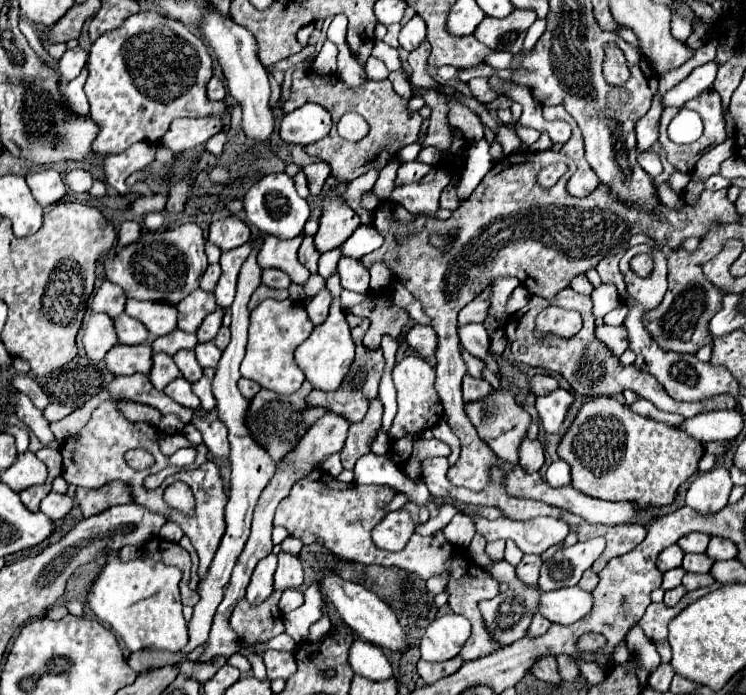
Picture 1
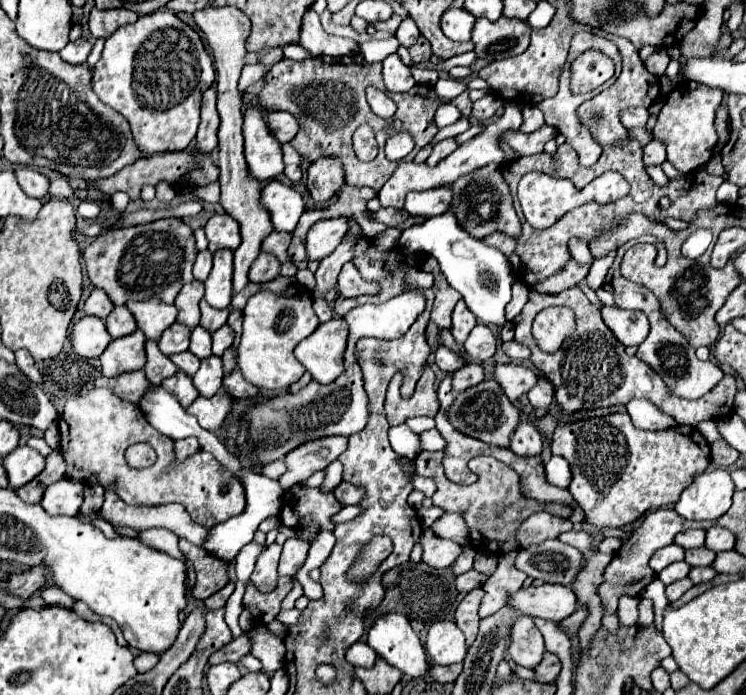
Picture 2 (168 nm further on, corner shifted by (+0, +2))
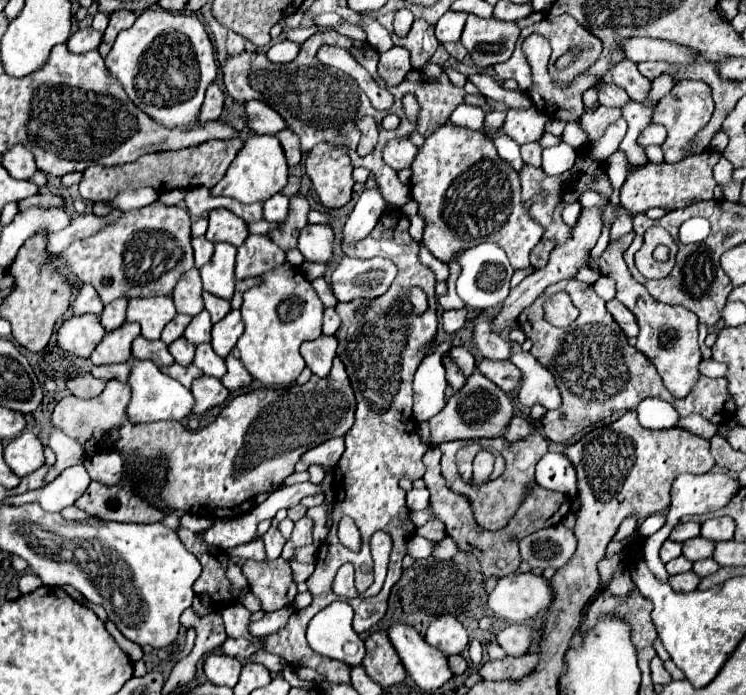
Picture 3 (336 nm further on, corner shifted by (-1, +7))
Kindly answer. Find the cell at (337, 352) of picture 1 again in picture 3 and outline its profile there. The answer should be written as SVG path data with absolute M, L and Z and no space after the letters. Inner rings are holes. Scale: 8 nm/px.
M319 336L317 340L305 342L301 346L301 356L307 362L307 368L323 378L331 372L335 350L337 350L335 336Z

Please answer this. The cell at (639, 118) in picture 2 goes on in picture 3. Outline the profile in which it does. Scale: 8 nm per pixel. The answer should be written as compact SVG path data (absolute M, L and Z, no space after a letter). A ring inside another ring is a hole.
M597 80L593 86L599 88L599 104L621 108L625 102L629 102L627 92L623 88L617 88L615 84L603 84L601 80Z

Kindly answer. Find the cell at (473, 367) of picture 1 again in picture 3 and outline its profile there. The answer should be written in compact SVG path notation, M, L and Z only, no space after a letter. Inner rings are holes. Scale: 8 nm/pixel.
M461 308L461 310L445 310L443 312L443 330L447 334L453 334L457 332L467 320L467 310Z

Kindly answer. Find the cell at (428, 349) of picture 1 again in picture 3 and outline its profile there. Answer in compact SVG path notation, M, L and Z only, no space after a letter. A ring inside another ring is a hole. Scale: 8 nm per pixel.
M453 346L453 348L451 348L451 358L453 358L453 362L461 368L461 372L465 374L465 378L469 378L469 376L475 372L475 366L473 366L473 354L471 354L467 348Z

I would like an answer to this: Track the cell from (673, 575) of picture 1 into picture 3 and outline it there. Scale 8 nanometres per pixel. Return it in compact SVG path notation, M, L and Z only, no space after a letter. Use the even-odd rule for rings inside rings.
M679 556L671 562L667 562L667 572L669 574L681 574L681 572L689 572L691 566L693 566L691 560L685 560L685 556Z

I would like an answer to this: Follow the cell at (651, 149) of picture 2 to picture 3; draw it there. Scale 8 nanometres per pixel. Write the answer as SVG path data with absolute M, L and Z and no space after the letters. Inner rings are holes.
M649 124L641 134L639 134L639 146L649 146L649 144L663 144L667 138L667 130L659 124Z

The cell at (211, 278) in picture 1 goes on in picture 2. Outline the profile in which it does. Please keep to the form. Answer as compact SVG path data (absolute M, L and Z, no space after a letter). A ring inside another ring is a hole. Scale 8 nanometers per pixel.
M200 251L196 257L196 263L194 263L194 279L204 281L204 279L208 279L210 271L212 271L212 253Z

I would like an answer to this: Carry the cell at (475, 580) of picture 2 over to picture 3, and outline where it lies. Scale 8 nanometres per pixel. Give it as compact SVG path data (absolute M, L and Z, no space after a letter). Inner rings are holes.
M563 524L541 528L523 540L519 540L521 558L529 562L531 568L561 568L575 552L577 538L573 530Z

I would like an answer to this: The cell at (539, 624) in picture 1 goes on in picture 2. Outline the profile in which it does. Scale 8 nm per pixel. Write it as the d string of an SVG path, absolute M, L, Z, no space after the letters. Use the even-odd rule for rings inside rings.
M518 617L514 627L512 627L512 643L508 645L508 653L510 657L528 669L534 669L544 653L544 637L542 633L536 629L534 621L530 617Z

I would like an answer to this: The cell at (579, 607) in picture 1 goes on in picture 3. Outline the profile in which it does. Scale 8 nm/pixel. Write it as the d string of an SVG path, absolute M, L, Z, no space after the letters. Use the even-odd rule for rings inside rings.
M511 572L509 576L501 576L495 584L495 588L487 594L487 606L503 620L509 620L509 622L523 622L531 616L535 616L537 612L545 610L549 604L551 604L551 588L549 584L541 578L541 576L535 576L531 572Z

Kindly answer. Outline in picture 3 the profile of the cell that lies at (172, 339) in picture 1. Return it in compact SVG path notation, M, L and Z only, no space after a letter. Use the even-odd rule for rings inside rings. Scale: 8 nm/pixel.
M177 314L165 328L163 328L163 334L161 334L161 340L165 344L171 344L173 340L177 340L179 336L183 336L187 324L191 322L191 318L187 314Z

